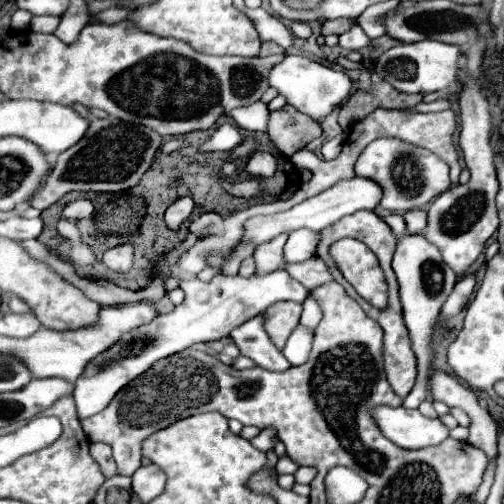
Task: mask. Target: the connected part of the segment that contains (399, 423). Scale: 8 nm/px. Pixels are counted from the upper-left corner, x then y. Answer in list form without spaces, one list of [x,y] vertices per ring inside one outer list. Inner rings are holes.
[[[385,406],[375,408],[373,416],[381,432],[401,448],[417,450],[425,446],[437,446],[449,438],[449,428],[439,418],[425,418],[419,410]]]

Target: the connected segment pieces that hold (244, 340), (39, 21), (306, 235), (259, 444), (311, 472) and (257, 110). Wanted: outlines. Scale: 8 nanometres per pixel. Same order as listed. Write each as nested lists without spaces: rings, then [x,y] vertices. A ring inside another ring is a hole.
[[[255,316],[247,324],[241,324],[231,334],[231,340],[237,344],[243,356],[249,356],[255,364],[271,372],[283,372],[291,368],[289,360],[271,344],[265,328],[263,318]]]
[[[33,16],[29,25],[29,30],[31,30],[31,32],[51,34],[51,32],[55,32],[55,28],[59,26],[60,19],[60,16]]]
[[[295,230],[291,232],[287,240],[287,262],[303,262],[311,256],[315,256],[315,246],[317,246],[317,232],[313,230]]]
[[[263,428],[261,434],[251,440],[251,444],[261,452],[269,452],[269,450],[273,450],[275,440],[277,440],[277,430],[275,428]]]
[[[301,466],[301,468],[295,472],[295,480],[297,480],[299,484],[309,484],[315,476],[317,476],[317,470],[315,470],[315,468],[309,468],[309,466]]]
[[[263,102],[233,108],[233,112],[229,112],[229,116],[235,120],[235,124],[241,130],[247,130],[247,132],[265,132],[267,130],[269,110],[267,110],[267,104],[263,104]]]

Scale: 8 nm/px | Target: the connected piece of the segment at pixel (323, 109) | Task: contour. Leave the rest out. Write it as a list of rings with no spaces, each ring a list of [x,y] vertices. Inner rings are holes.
[[[299,54],[285,56],[279,64],[275,64],[267,76],[267,82],[287,100],[287,104],[295,106],[299,112],[311,116],[317,122],[325,118],[335,106],[339,106],[349,96],[349,88],[351,88],[351,80],[345,72],[323,66],[321,62],[315,62]]]

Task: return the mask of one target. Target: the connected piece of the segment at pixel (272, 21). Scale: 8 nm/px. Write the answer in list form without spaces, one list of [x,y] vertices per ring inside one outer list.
[[[245,8],[245,14],[255,24],[255,30],[259,34],[261,42],[275,42],[275,44],[279,44],[283,48],[293,46],[293,34],[291,34],[289,28],[285,28],[281,18],[265,12],[263,8],[255,8],[255,10]]]

